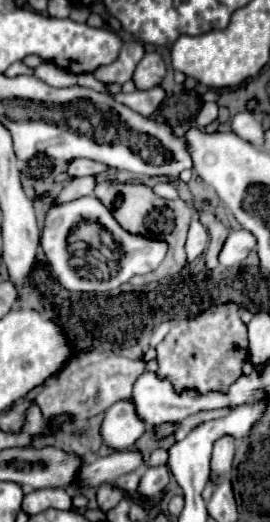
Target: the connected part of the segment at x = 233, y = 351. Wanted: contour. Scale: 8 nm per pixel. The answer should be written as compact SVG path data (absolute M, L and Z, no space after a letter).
M235 304L209 306L205 314L199 314L195 320L181 320L171 326L165 340L157 346L157 376L167 376L177 390L225 390L233 380L241 376L241 366L245 358L247 328L239 318L239 308Z

